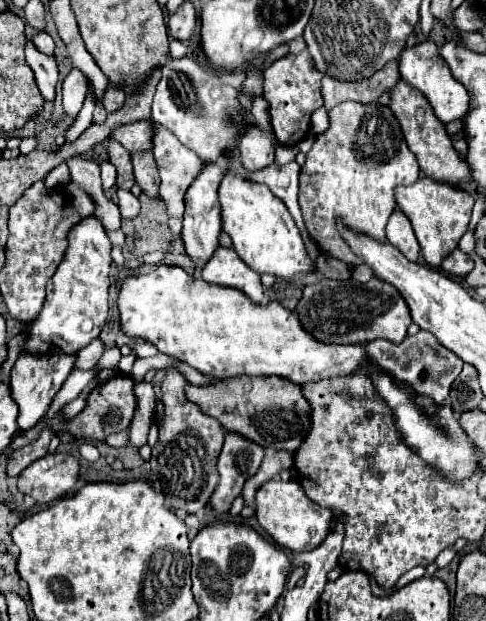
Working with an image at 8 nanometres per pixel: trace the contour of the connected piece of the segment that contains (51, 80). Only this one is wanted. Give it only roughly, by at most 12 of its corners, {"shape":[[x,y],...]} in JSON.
{"shape":[[26,42],[26,62],[34,70],[42,96],[54,102],[58,66],[54,56]]}

